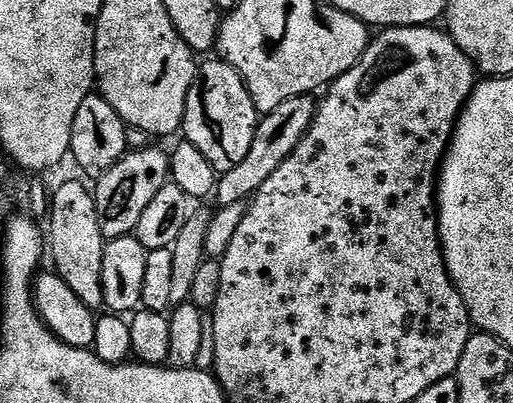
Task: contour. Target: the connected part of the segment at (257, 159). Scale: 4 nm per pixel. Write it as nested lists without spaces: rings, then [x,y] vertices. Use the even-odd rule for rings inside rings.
[[[308,95],[285,99],[285,103],[281,103],[281,107],[277,107],[277,111],[266,114],[260,120],[257,131],[253,135],[253,147],[249,147],[249,155],[245,155],[245,159],[241,159],[241,163],[237,163],[237,167],[233,167],[233,171],[222,174],[218,178],[213,194],[214,200],[219,200],[218,204],[224,206],[238,201],[246,202],[254,195],[265,183],[265,179],[269,179],[269,175],[273,175],[273,171],[277,171],[277,167],[281,167],[281,163],[285,159],[289,159],[289,155],[293,155],[297,143],[301,143],[301,139],[305,139],[315,118],[316,108],[316,98]]]

